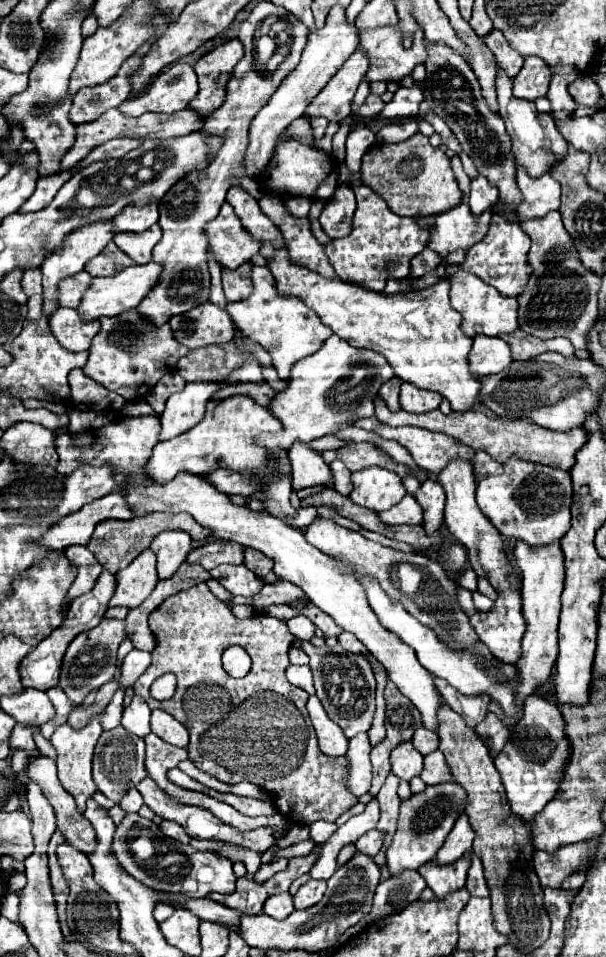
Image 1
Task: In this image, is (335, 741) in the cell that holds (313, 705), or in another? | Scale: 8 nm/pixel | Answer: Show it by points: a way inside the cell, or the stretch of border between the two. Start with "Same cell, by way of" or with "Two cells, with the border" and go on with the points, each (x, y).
Same cell, by way of (325, 724)

